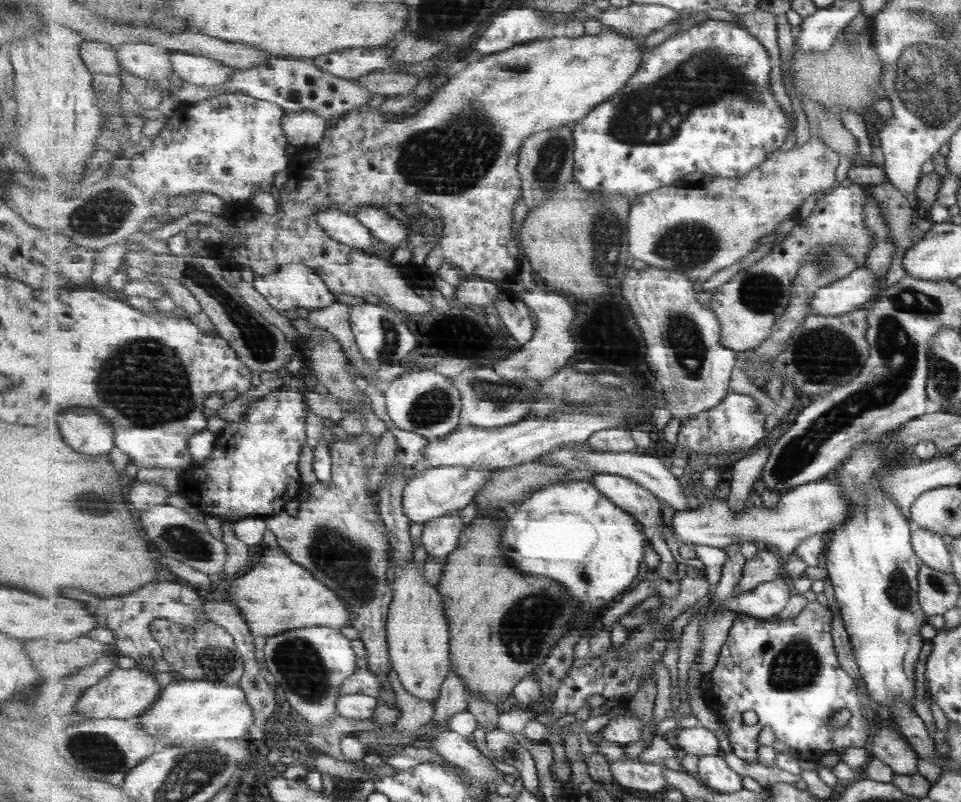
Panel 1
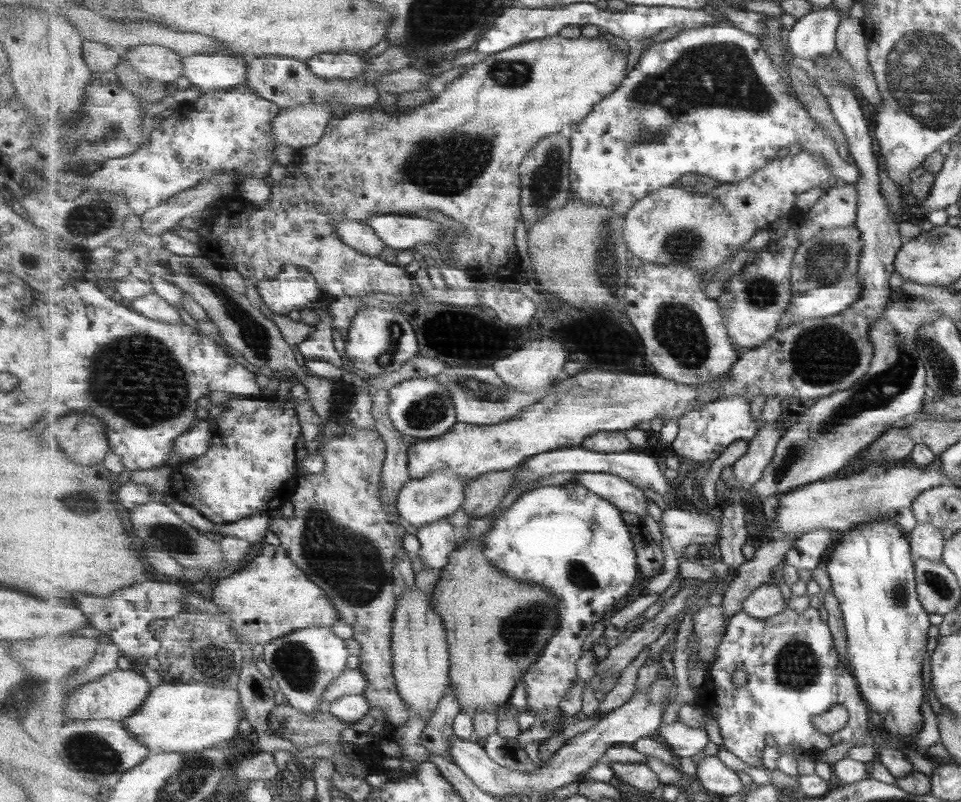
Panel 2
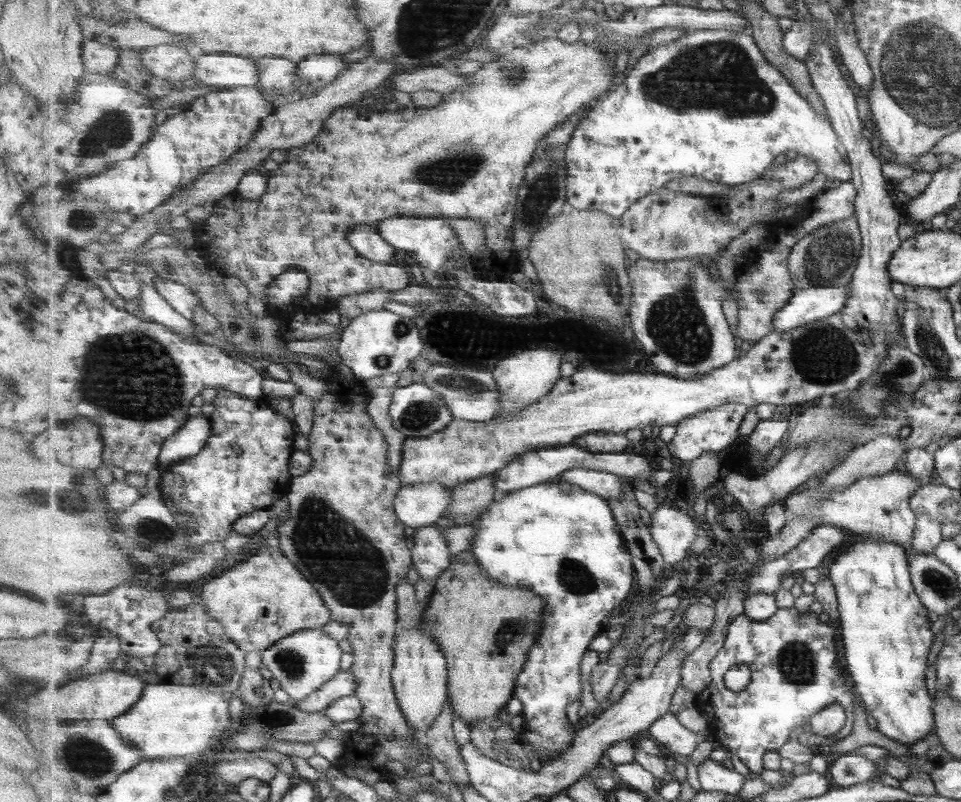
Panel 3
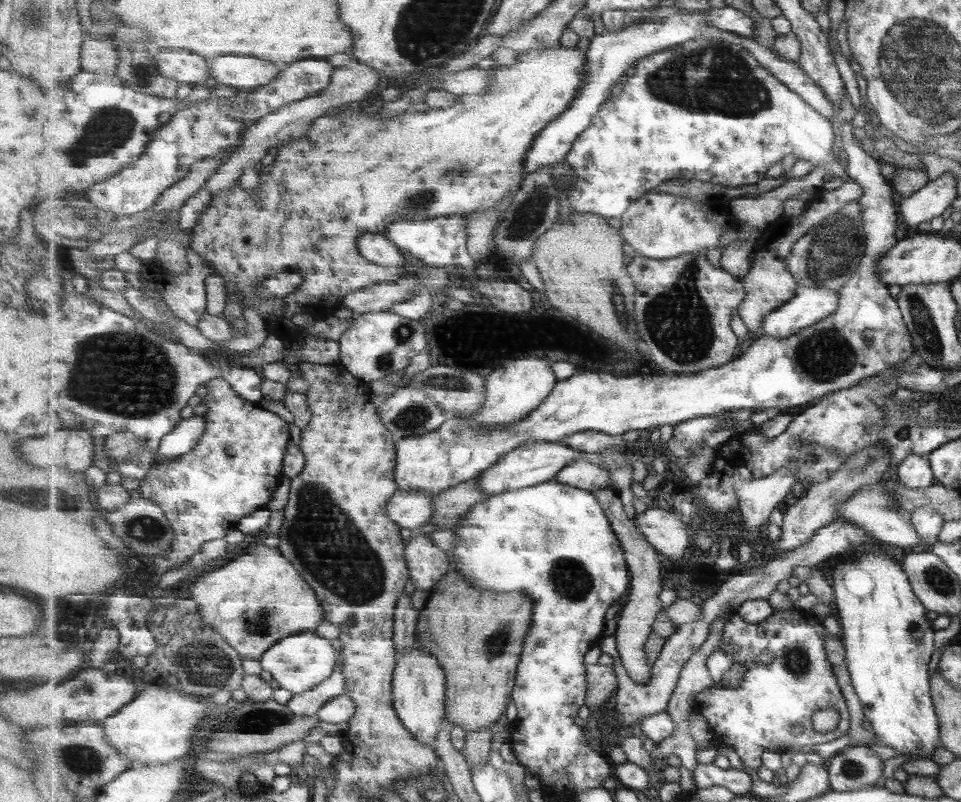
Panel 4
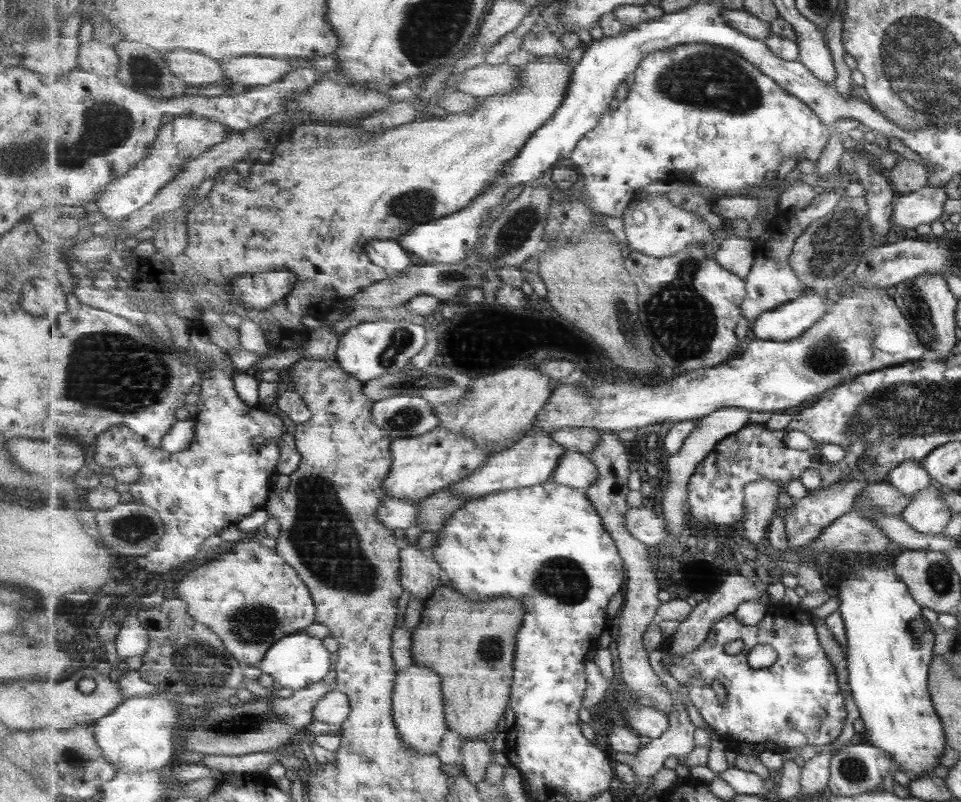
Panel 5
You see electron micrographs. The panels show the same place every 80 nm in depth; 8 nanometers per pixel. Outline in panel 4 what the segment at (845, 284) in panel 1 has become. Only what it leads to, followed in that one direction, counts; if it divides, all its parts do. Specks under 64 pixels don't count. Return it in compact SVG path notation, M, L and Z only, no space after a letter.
M798 285L796 296L763 321L762 334L789 338L833 314L841 302L839 290Z

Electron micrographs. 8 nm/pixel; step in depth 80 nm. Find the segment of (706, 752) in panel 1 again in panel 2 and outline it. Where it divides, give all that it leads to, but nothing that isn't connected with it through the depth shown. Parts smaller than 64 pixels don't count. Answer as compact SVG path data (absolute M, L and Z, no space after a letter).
M680 720L662 723L658 736L661 736L671 753L683 758L703 752L703 748L709 744L709 736L704 728L693 728Z

